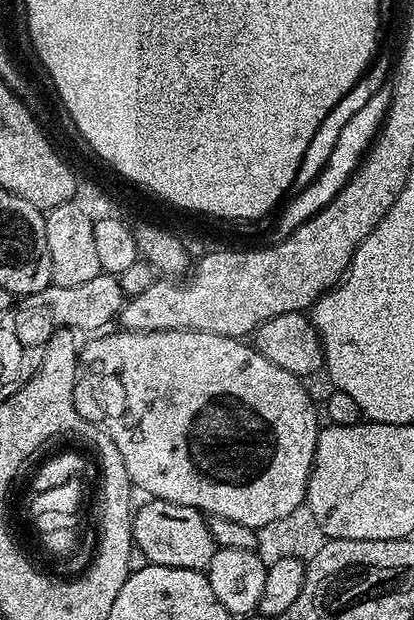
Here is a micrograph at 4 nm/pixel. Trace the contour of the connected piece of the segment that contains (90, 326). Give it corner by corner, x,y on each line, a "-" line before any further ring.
100,274
91,277
84,285
63,285
45,287
39,293
26,295
20,300
21,339
33,341
39,335
44,336
49,324
57,327
67,327
77,333
97,333
108,328
109,322
116,320
121,314
121,308
125,306
127,297
121,291
118,276

